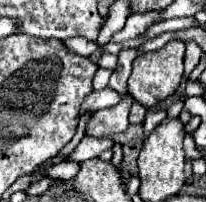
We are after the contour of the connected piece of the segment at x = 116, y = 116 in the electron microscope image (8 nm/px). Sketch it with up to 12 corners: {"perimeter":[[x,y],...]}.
{"perimeter":[[125,92],[115,108],[93,114],[89,136],[111,136],[129,126],[133,96]]}

